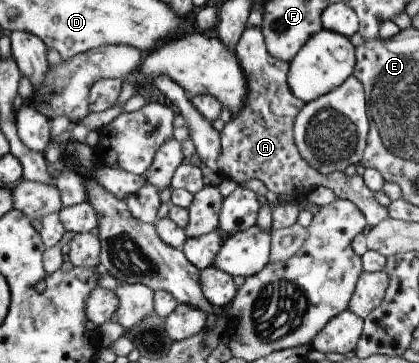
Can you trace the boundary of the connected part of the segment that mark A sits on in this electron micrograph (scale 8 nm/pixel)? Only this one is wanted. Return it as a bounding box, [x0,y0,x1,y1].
[216,28,388,226]

